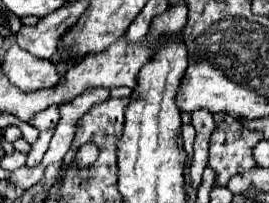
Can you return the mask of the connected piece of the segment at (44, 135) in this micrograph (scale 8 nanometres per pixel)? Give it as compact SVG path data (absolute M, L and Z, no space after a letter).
M53 129L40 132L38 139L33 144L33 148L31 148L31 152L29 152L29 158L27 158L27 164L29 164L29 166L35 166L35 164L41 162L48 149L53 134Z

